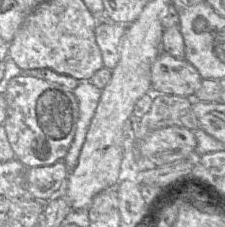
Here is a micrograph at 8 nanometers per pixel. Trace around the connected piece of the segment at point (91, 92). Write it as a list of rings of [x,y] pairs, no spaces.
[[[80,81],[78,86],[72,90],[78,102],[79,118],[74,139],[64,158],[68,172],[73,171],[77,165],[90,122],[101,97],[101,91],[90,81]]]

